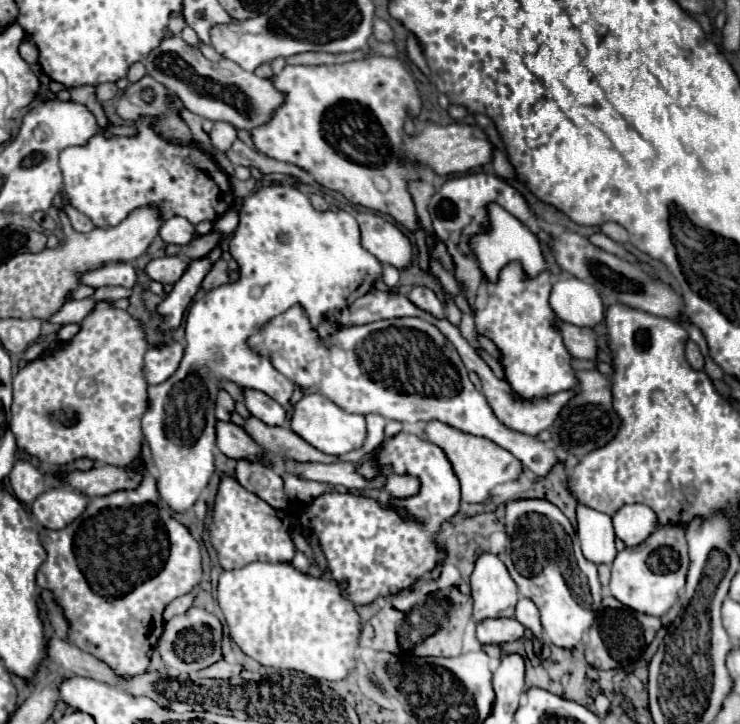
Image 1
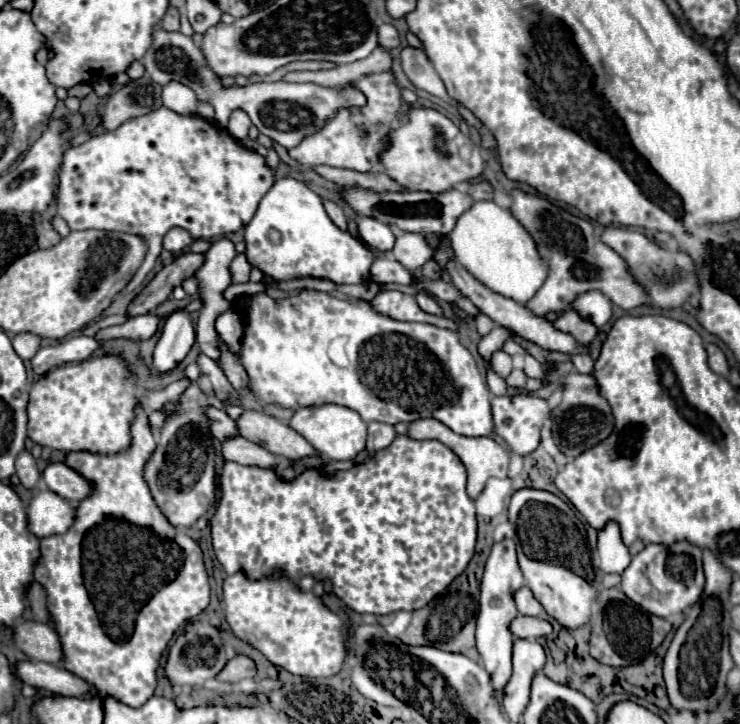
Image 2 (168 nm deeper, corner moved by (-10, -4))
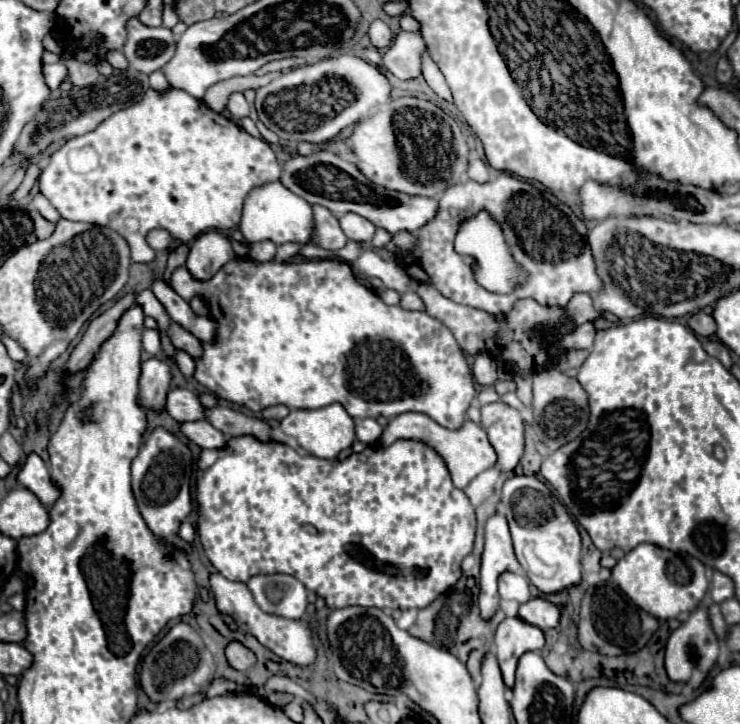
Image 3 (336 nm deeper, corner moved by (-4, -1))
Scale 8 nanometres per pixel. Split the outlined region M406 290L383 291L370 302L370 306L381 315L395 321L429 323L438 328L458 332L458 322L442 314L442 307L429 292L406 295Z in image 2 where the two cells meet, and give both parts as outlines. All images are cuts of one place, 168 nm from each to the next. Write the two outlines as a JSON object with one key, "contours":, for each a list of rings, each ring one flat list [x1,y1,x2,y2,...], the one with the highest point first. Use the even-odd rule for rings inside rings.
{"contours":[[[406,290,383,291,378,293,370,302,370,306,381,315,386,315,395,321,404,322,422,322,429,323,438,328,449,329,449,331,458,332,458,322,453,318,441,316,432,316,420,309,417,304,414,293,406,295]],[[419,292,414,293,417,304,420,306,420,309,426,313,430,313,432,316,441,316,442,307,440,306,439,301,436,297,433,297,429,292]]]}

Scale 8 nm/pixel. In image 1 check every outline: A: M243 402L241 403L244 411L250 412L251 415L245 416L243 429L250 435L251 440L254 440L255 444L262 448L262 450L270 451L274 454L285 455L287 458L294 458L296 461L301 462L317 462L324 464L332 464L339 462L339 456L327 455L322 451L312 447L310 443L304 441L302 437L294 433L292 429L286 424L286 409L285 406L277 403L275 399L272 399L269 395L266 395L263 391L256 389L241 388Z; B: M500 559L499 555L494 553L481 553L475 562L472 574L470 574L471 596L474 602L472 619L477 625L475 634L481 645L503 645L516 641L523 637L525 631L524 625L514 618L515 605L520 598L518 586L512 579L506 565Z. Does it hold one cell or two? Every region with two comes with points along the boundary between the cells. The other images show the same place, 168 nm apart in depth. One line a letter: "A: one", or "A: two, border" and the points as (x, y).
A: two, border (251, 414), (268, 424), (278, 425), (285, 423)
B: two, border (513, 618), (511, 616), (487, 617), (476, 624)

